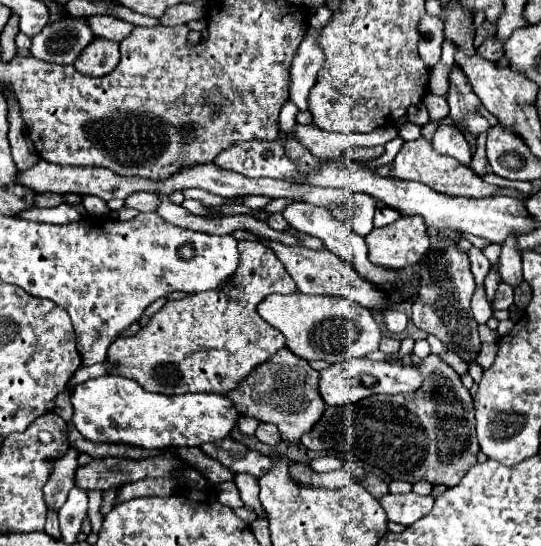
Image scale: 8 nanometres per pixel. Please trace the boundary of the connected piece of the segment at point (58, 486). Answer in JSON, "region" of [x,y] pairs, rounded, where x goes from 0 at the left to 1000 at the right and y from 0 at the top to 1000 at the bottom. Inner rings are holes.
{"region":[[[129,821],[111,842],[100,846],[92,879],[81,890],[81,916],[85,927],[96,927],[96,934],[111,934],[126,912],[126,901],[137,894],[137,864],[144,857],[140,842],[144,828]]]}

